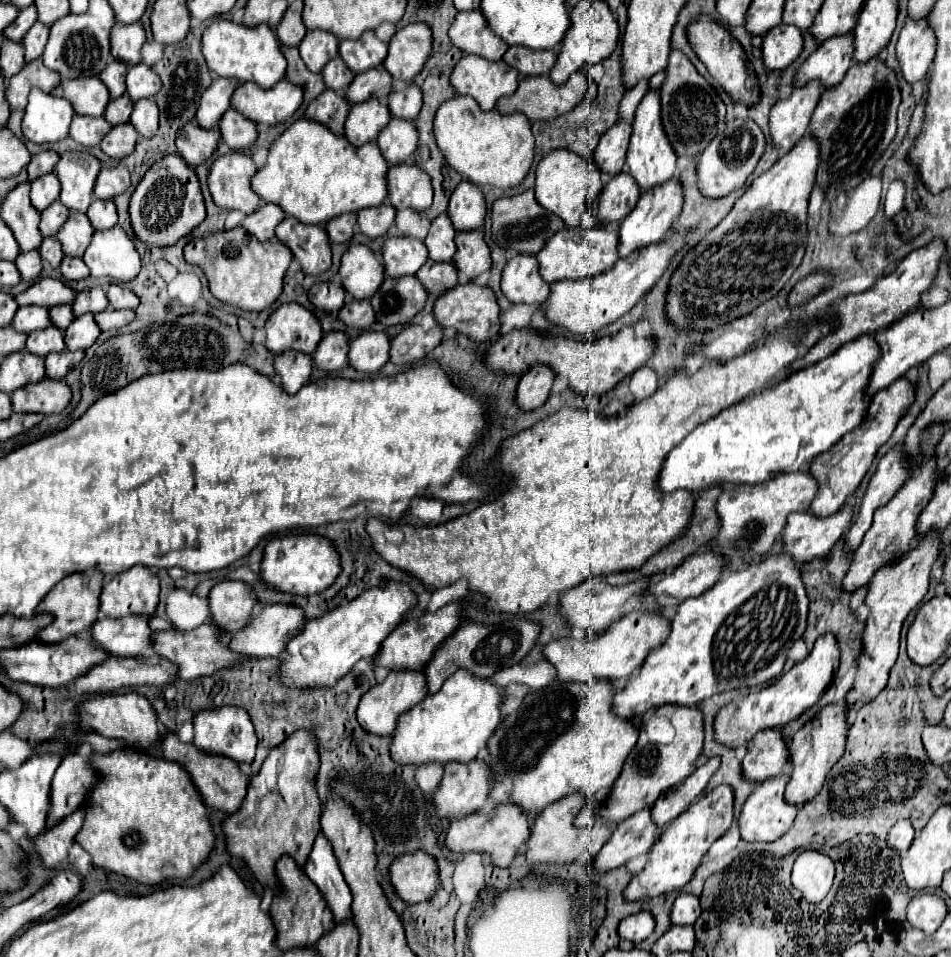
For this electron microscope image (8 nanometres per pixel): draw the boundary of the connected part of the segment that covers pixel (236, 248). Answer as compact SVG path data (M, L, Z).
M235 227L229 231L191 239L185 245L185 259L205 271L209 289L219 301L247 311L263 311L269 309L281 295L283 277L293 259L293 253L279 239L263 243L247 233L243 227Z

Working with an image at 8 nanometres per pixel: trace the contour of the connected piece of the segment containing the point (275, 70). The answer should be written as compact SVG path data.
M221 19L205 29L203 55L207 59L209 69L215 71L219 77L235 77L241 83L253 81L263 89L269 89L277 81L281 81L287 69L287 59L281 53L281 43L269 25L245 27L241 23Z

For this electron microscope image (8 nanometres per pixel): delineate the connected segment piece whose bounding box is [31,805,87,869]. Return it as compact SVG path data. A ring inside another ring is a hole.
M81 805L79 809L75 809L75 813L63 817L57 825L41 831L37 837L31 839L45 869L59 867L63 859L69 855L69 849L75 843L75 835L83 825L85 813L87 813L87 805Z

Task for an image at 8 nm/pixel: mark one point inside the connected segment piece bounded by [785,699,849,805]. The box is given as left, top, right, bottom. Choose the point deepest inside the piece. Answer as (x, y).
(817, 746)

